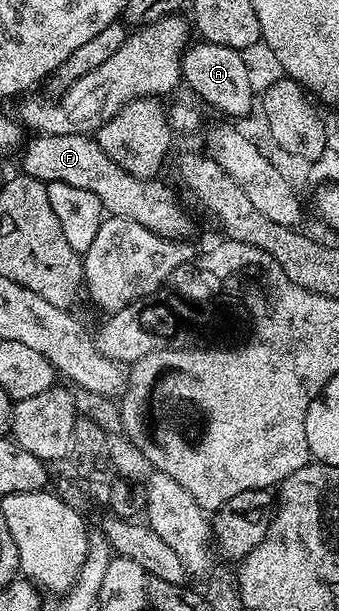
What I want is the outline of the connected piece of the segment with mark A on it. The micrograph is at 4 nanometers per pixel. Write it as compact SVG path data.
M204 42L190 43L185 49L184 56L181 57L181 79L184 87L189 87L190 90L198 96L196 99L200 101L202 105L210 104L211 107L218 108L218 110L225 115L222 117L233 118L229 116L247 115L252 108L254 111L255 92L253 96L253 80L249 77L249 64L241 56L244 55L235 48L219 46L218 44L207 44Z

